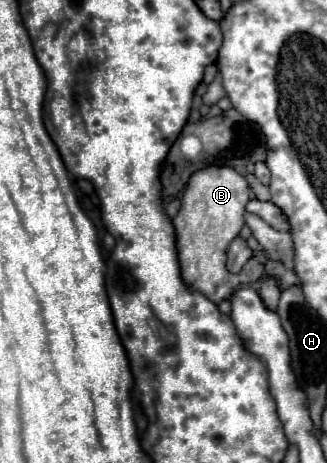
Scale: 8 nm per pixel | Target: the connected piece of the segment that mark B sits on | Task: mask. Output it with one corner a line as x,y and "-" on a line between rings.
206,166
194,172
182,196
182,206
172,224
176,228
182,280
190,290
202,292
212,302
222,302
238,288
240,280
224,266
226,248
244,226
244,208
250,200
250,186
232,166

